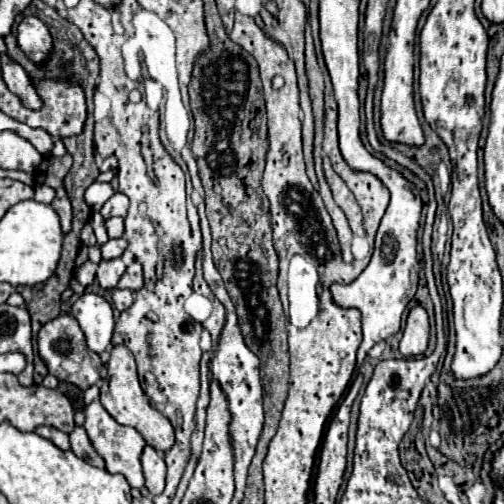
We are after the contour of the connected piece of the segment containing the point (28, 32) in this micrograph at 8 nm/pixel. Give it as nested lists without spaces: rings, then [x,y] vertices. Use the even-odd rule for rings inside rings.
[[[25,17],[19,23],[19,48],[25,51],[25,55],[35,61],[43,63],[51,49],[51,35],[47,27],[37,17]]]

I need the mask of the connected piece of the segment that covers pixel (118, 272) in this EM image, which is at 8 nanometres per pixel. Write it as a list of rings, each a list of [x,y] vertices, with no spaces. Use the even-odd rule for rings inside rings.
[[[113,259],[113,261],[101,261],[99,269],[97,269],[97,281],[101,285],[101,289],[115,289],[119,279],[125,273],[125,263],[121,259]]]

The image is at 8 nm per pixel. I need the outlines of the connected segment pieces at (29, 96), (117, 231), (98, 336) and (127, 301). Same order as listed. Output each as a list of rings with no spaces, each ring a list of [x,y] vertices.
[[[1,57],[1,71],[3,71],[3,81],[5,81],[7,89],[11,93],[15,93],[27,109],[41,109],[43,107],[41,97],[37,95],[29,75],[23,71],[23,67],[19,63]]]
[[[109,217],[109,219],[105,219],[105,229],[107,229],[107,233],[109,233],[109,237],[111,239],[115,239],[115,237],[121,237],[123,235],[123,219],[121,217]]]
[[[83,293],[73,303],[71,315],[79,321],[91,351],[103,353],[111,345],[115,317],[113,317],[113,307],[101,295]]]
[[[115,289],[113,291],[113,305],[119,311],[129,309],[129,305],[133,305],[133,291],[129,291],[129,289]]]

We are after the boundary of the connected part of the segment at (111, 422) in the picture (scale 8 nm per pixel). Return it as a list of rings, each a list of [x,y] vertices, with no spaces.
[[[99,399],[91,401],[85,407],[85,423],[83,423],[95,451],[99,453],[99,457],[105,461],[105,467],[109,473],[121,473],[125,475],[125,479],[129,481],[131,487],[141,489],[145,485],[145,477],[143,477],[143,469],[141,469],[141,453],[145,449],[145,439],[133,429],[133,427],[125,427],[119,425],[101,405]]]

